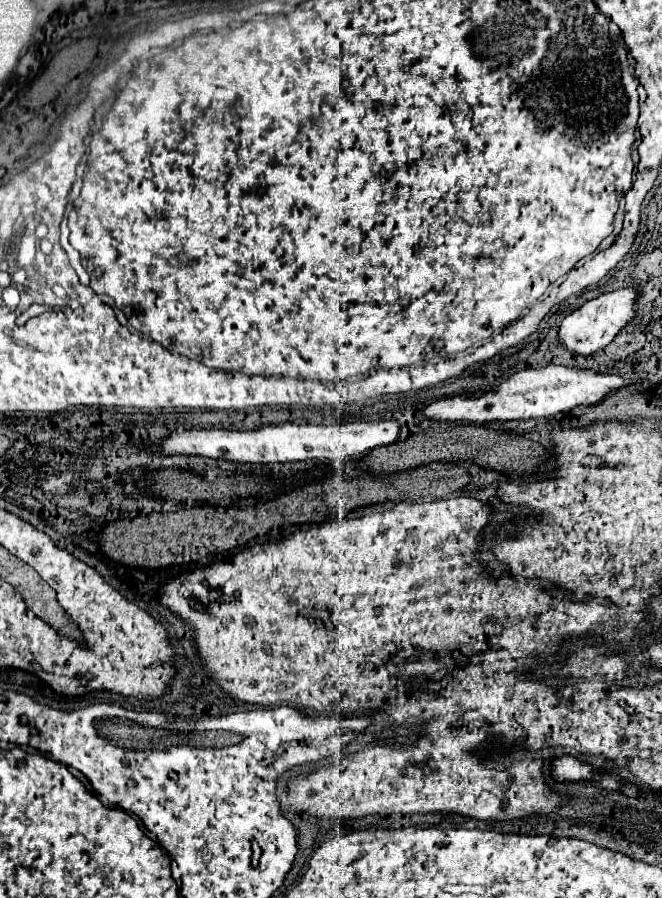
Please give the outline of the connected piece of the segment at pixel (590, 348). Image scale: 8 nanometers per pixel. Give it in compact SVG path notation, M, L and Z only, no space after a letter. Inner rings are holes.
M621 288L615 292L607 292L599 298L593 298L589 302L585 302L581 308L577 308L575 312L571 312L561 328L559 328L559 340L567 346L567 350L573 350L577 354L593 354L601 348L605 348L607 344L611 344L611 340L627 326L635 320L639 308L637 308L637 288Z

